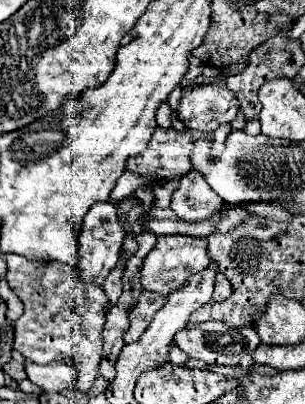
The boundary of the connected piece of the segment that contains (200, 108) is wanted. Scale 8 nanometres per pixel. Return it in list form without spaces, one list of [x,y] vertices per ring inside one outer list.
[[[218,76],[218,82],[206,86],[194,86],[184,90],[180,98],[178,118],[190,130],[204,134],[214,132],[220,124],[232,122],[238,112],[238,100],[226,86],[226,76]]]

